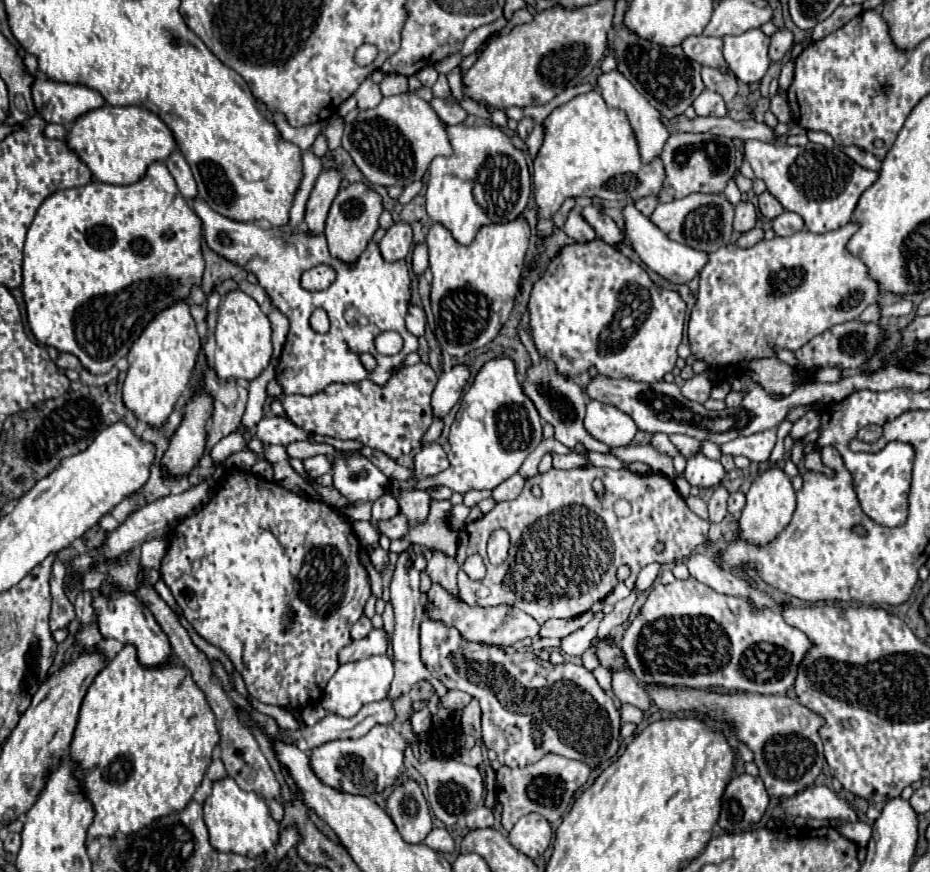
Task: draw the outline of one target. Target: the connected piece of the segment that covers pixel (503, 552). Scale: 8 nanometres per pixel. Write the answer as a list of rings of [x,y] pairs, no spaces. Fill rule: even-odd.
[[[494,531],[492,537],[490,537],[490,543],[488,543],[490,561],[500,565],[506,559],[506,555],[508,555],[508,547],[510,547],[508,533],[506,531]]]

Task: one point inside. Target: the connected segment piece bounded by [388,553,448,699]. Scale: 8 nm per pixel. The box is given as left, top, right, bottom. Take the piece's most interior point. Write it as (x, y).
(408, 604)

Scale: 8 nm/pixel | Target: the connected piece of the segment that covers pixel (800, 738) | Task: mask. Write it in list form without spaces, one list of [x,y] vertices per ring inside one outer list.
[[[648,687],[650,699],[664,711],[686,711],[686,709],[696,709],[704,711],[706,715],[718,719],[718,721],[728,721],[734,725],[736,735],[740,741],[744,741],[752,751],[754,751],[754,763],[760,769],[760,777],[766,785],[766,791],[772,797],[792,797],[800,793],[804,787],[810,787],[816,777],[820,775],[824,767],[824,745],[820,739],[820,727],[824,725],[824,719],[804,707],[798,699],[790,699],[788,695],[758,695],[758,693],[734,693],[734,695],[718,695],[702,689],[676,689],[676,687]]]

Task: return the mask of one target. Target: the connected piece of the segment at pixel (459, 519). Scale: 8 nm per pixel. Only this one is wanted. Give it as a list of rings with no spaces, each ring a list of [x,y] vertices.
[[[456,505],[456,507],[452,507],[452,513],[450,513],[450,527],[456,529],[456,531],[462,529],[464,523],[466,523],[468,513],[470,513],[470,509],[468,509],[466,505]]]

